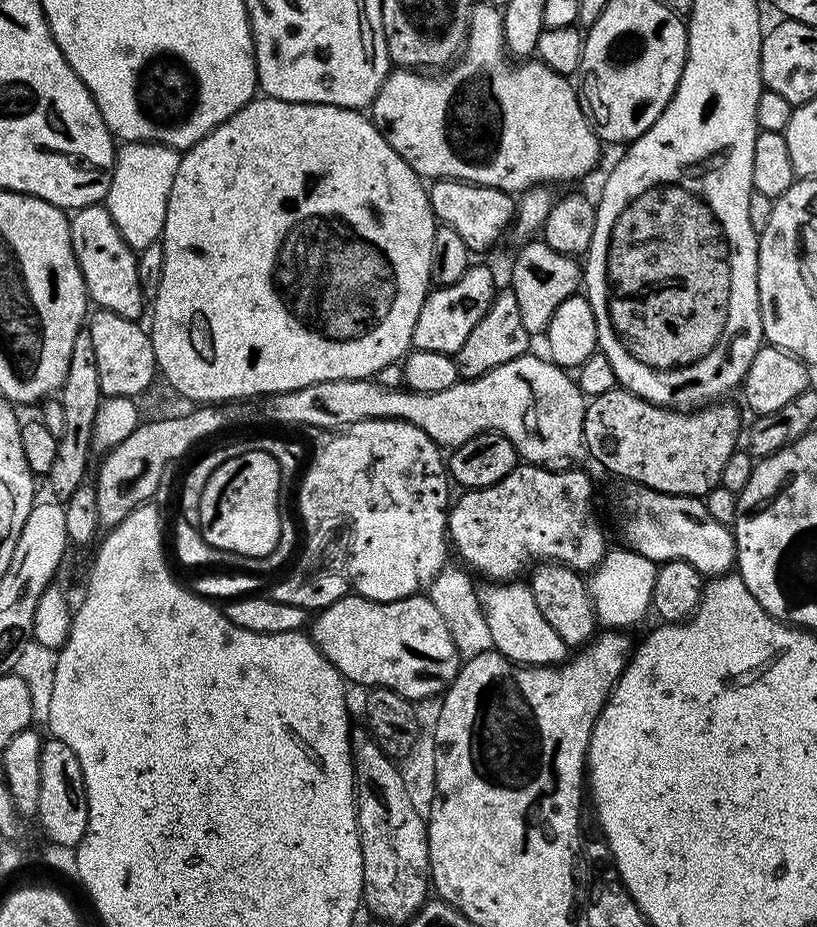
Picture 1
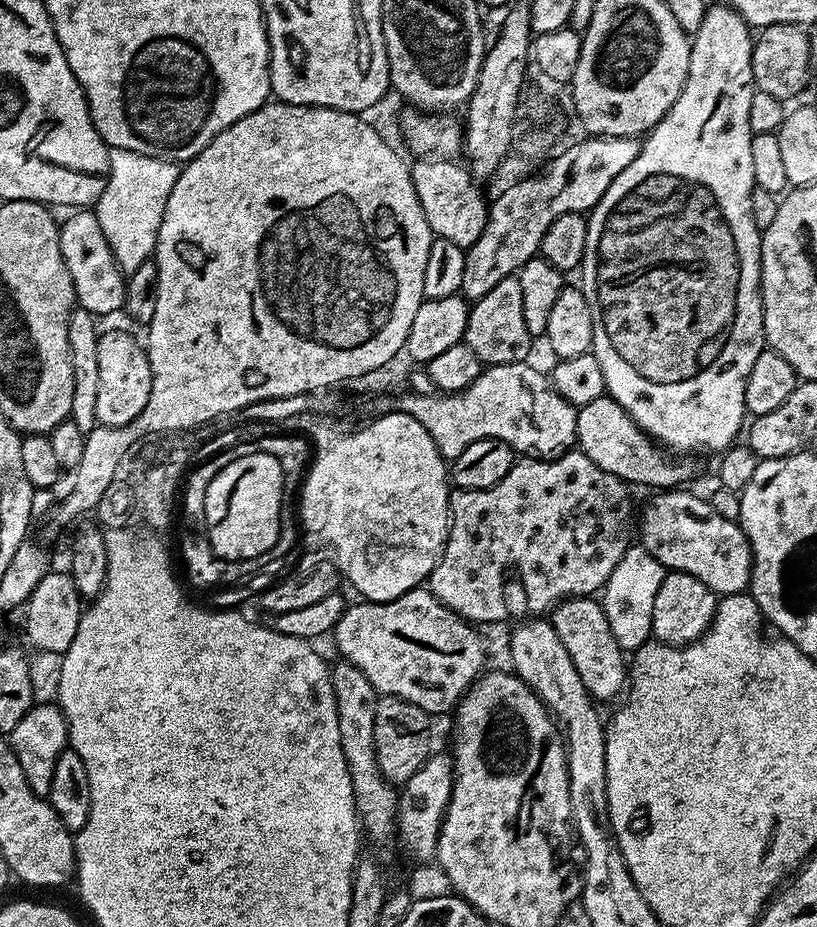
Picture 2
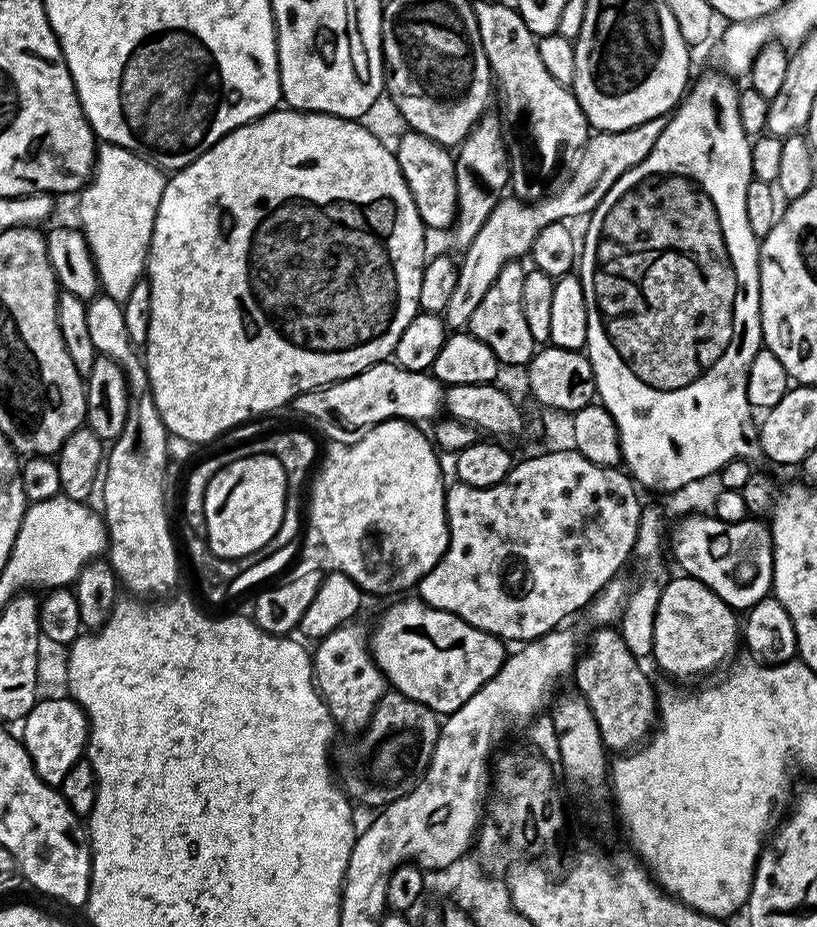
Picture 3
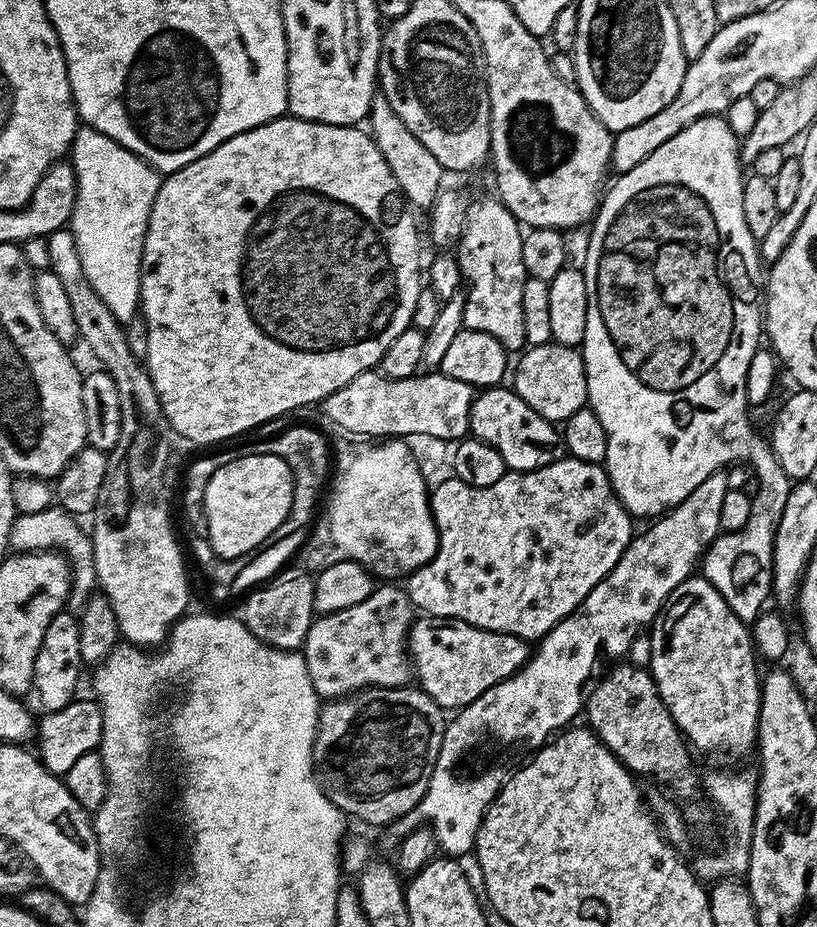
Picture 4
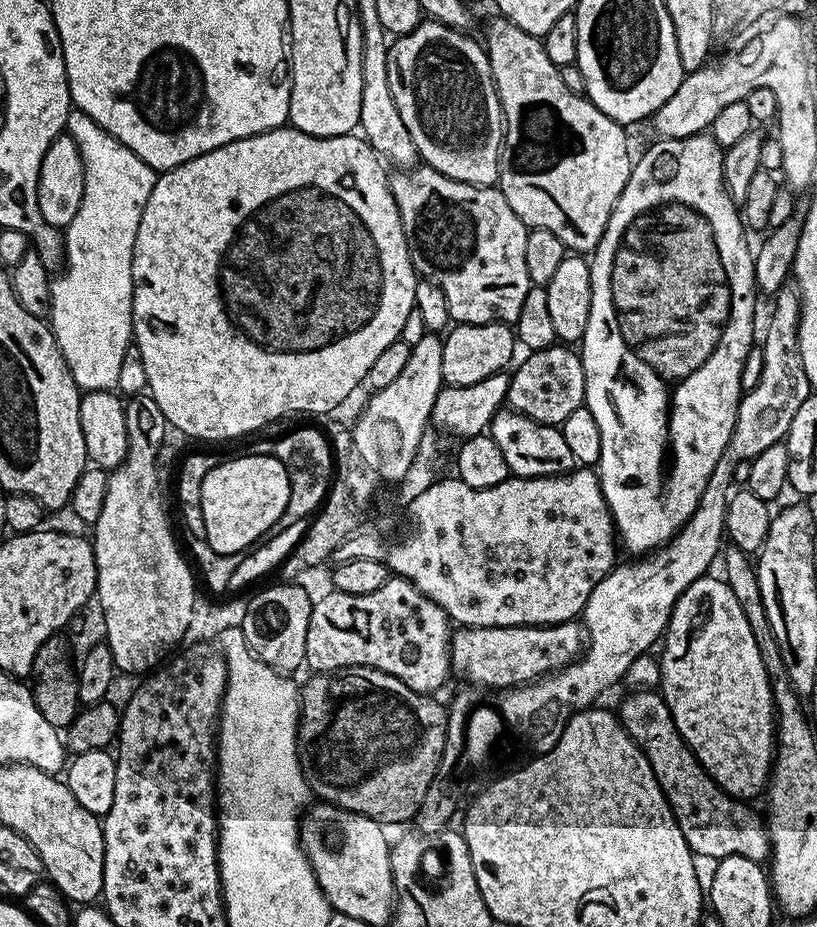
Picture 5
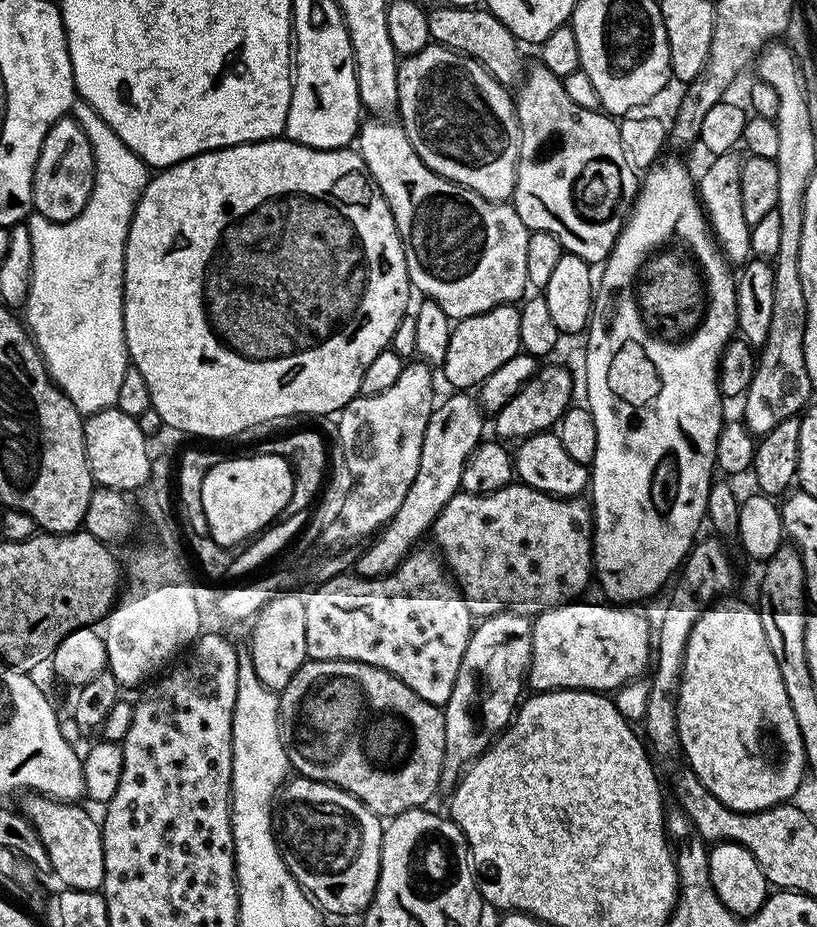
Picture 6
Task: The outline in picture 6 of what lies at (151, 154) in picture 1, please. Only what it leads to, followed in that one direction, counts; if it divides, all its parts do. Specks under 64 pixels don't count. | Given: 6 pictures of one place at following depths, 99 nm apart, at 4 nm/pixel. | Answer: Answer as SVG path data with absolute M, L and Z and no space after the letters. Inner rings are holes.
M77 98L72 102L70 116L80 123L90 138L96 171L94 186L83 210L66 222L59 224L47 220L43 214L29 215L26 223L30 230L30 246L34 246L34 262L28 297L22 305L22 319L42 354L52 381L66 394L66 398L70 398L70 402L74 402L81 414L91 414L115 405L122 386L122 374L126 374L130 367L124 337L124 251L134 210L150 179L150 168L137 152L130 150L130 146L118 138L118 134L114 134L94 106Z

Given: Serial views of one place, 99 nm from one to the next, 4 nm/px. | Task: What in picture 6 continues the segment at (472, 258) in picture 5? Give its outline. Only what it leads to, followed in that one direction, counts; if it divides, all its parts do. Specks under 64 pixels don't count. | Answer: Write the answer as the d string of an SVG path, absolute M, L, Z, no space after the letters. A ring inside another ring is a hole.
M388 118L365 119L358 129L358 151L360 157L364 159L364 164L368 168L368 174L372 178L373 184L375 184L376 189L386 198L386 202L394 214L396 229L398 230L400 241L404 247L406 270L408 271L408 279L411 287L415 289L415 291L417 288L417 290L421 292L419 294L421 297L438 302L438 306L442 306L442 310L446 310L446 314L453 322L465 320L474 314L482 314L486 310L497 308L503 304L516 304L530 288L528 275L526 274L526 242L528 241L530 229L524 225L522 218L518 218L518 214L511 203L501 202L499 200L487 200L486 198L482 198L474 190L464 188L460 184L455 184L452 180L442 178L436 172L431 172L422 162L422 158L419 154L414 150L414 146L410 142L408 135L404 133L403 124L399 122L393 122L393 124L391 124L392 122L393 121Z

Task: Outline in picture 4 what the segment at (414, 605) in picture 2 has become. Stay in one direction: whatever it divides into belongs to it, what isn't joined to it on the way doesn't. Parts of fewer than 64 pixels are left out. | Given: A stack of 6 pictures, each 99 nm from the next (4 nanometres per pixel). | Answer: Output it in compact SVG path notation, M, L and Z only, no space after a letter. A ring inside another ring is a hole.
M416 618L408 629L408 654L423 692L439 708L459 710L490 686L513 676L528 661L530 644L517 636L482 630L461 620Z

